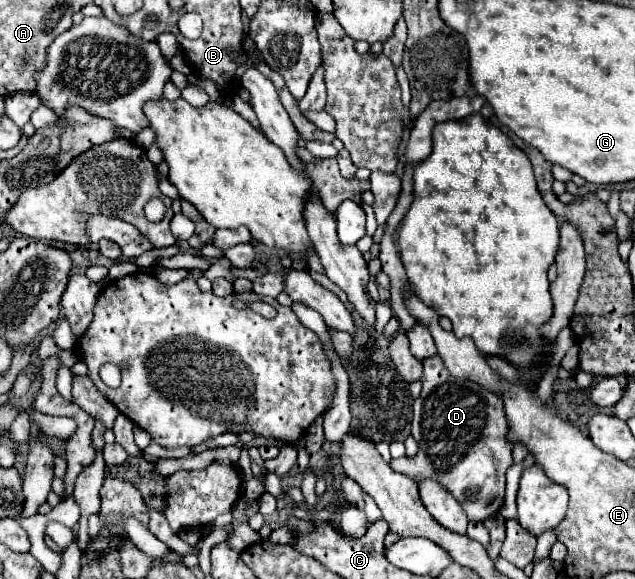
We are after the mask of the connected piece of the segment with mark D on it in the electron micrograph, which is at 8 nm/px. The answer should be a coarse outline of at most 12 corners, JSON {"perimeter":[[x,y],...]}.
{"perimeter":[[426,358],[418,452],[470,520],[498,514],[512,466],[502,396]]}

